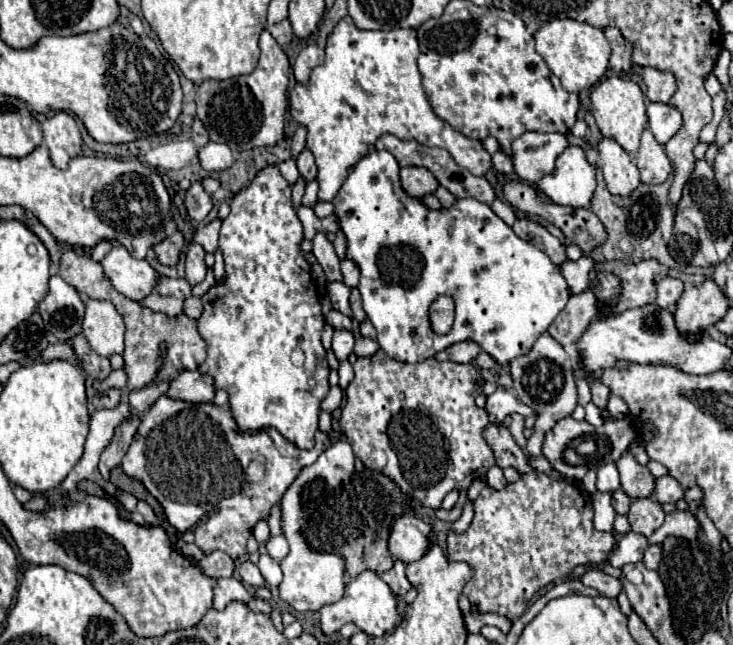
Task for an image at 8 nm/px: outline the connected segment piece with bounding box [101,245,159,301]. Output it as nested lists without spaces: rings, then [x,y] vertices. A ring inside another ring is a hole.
[[[115,245],[103,259],[101,259],[103,275],[111,281],[111,285],[123,293],[127,299],[139,301],[143,295],[151,293],[155,279],[159,277],[157,271],[143,259],[133,259],[123,245]]]

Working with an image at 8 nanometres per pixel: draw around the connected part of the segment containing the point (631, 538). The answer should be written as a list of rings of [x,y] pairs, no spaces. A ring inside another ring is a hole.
[[[629,531],[621,537],[615,551],[609,555],[609,563],[613,567],[623,567],[627,563],[637,563],[643,559],[643,551],[647,549],[647,539],[635,539],[635,533]]]

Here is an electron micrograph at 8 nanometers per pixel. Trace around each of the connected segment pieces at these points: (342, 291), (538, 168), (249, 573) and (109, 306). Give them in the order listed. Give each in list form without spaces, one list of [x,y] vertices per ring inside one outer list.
[[[329,283],[329,299],[333,309],[341,311],[343,315],[351,317],[351,307],[349,307],[349,287],[343,283]]]
[[[523,133],[511,143],[513,169],[529,183],[537,183],[543,175],[553,171],[555,159],[567,147],[567,139],[561,133]]]
[[[243,561],[243,563],[239,565],[239,573],[241,573],[243,581],[249,583],[249,585],[253,585],[253,587],[261,587],[261,585],[263,585],[263,575],[261,575],[259,567],[253,565],[251,561]]]
[[[87,299],[87,301],[85,301],[83,335],[87,337],[91,349],[93,349],[97,355],[111,357],[113,353],[123,353],[125,323],[123,323],[123,317],[117,313],[117,309],[115,309],[115,305],[113,305],[111,301],[101,301],[101,299]]]

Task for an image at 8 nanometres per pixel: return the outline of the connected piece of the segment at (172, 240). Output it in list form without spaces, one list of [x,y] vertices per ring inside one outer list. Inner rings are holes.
[[[179,231],[169,235],[165,241],[153,245],[153,251],[161,265],[177,265],[181,249],[183,249],[183,235]]]

